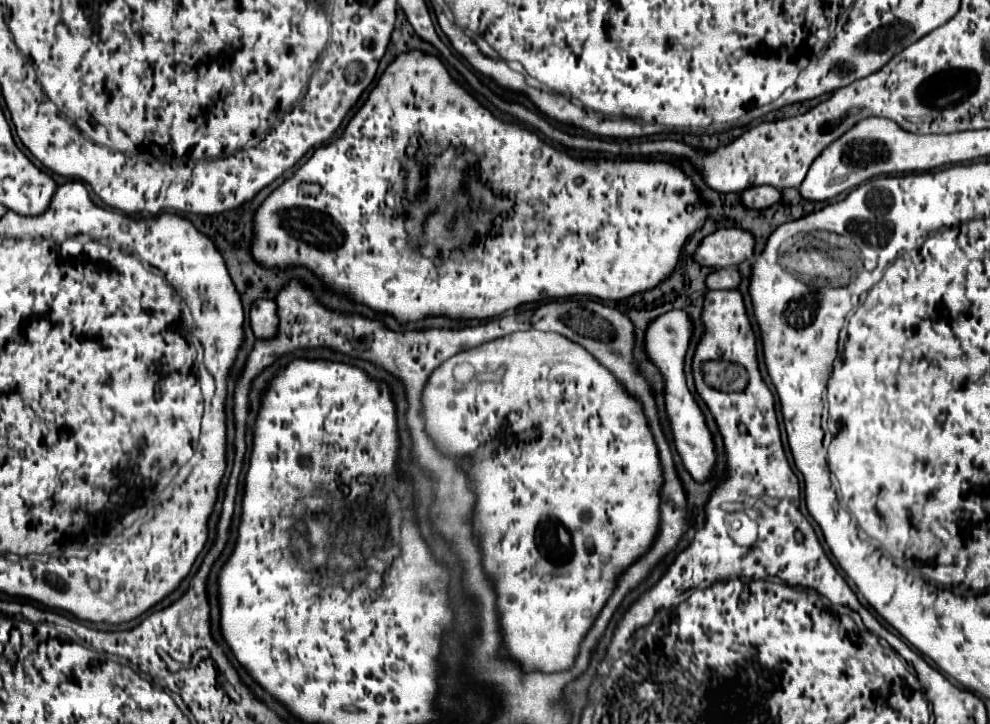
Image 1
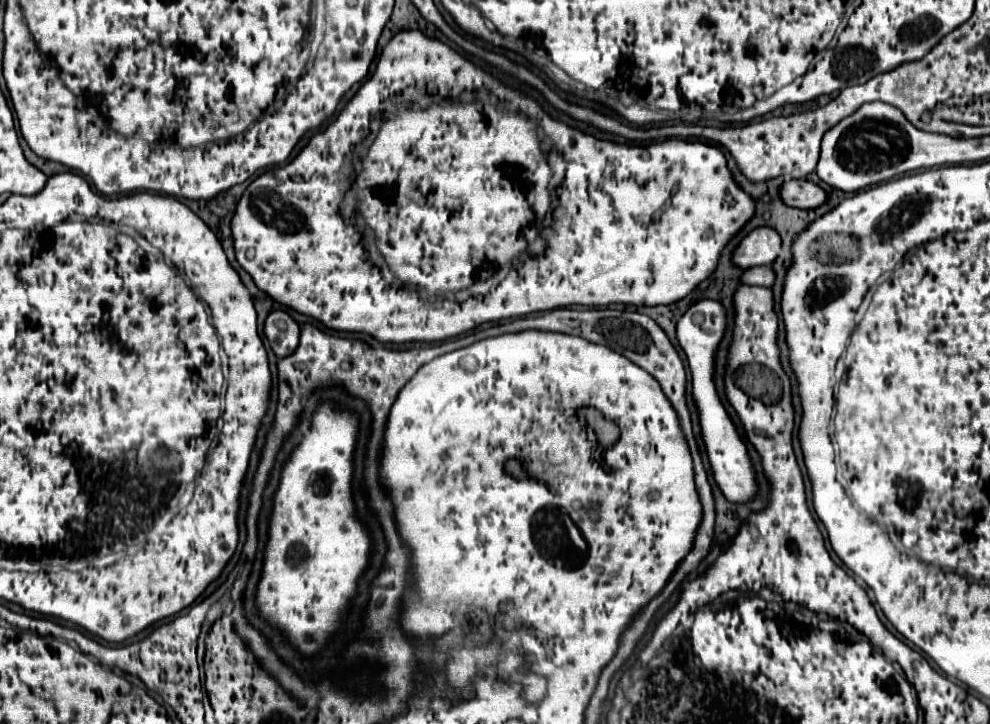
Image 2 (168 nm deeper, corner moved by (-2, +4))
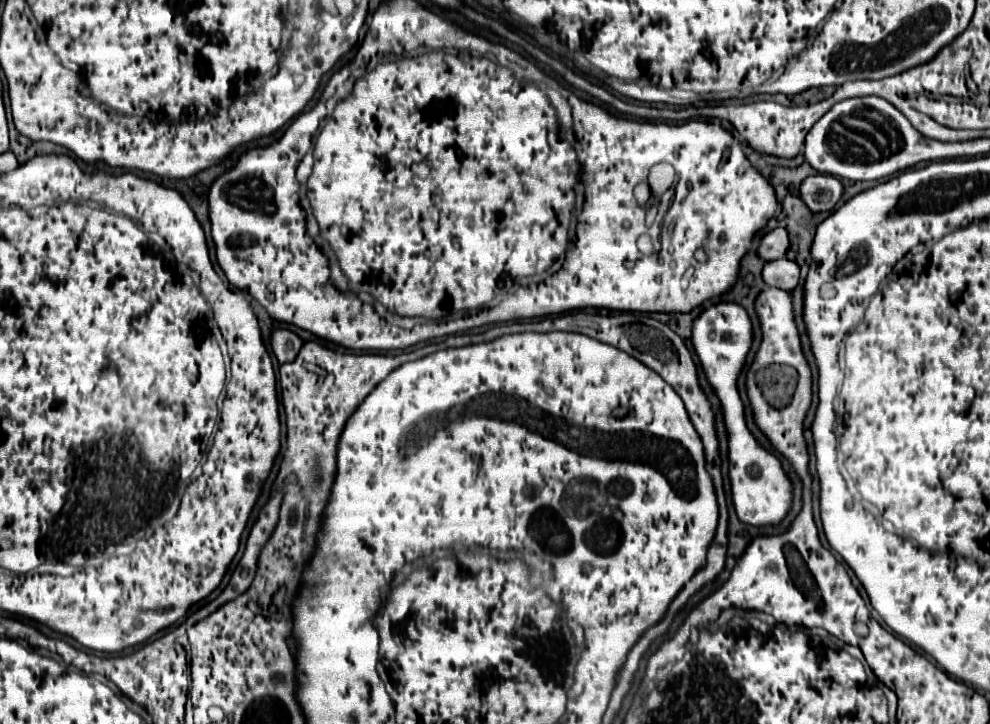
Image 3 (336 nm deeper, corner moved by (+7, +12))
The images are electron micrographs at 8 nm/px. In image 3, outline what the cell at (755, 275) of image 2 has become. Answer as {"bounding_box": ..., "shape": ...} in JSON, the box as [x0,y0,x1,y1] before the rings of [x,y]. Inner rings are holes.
{"bounding_box":[762,260,800,290],"shape":[[[772,260],[766,262],[762,268],[762,280],[768,286],[776,286],[782,290],[792,290],[800,282],[800,268],[798,264],[792,264],[792,260]]]}

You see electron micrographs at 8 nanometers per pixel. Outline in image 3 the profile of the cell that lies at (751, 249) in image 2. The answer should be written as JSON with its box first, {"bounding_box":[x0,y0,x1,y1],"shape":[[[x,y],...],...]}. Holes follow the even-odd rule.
{"bounding_box":[758,228,788,260],"shape":[[[774,228],[762,236],[762,242],[758,246],[758,256],[762,260],[776,260],[784,256],[784,248],[788,248],[788,234],[784,228]]]}

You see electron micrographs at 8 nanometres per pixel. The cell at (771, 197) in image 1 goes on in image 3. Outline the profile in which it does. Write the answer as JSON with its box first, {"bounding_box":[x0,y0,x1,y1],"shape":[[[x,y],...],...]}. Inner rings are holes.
{"bounding_box":[800,174,842,212],"shape":[[[826,174],[808,176],[800,184],[800,198],[812,212],[826,212],[836,206],[842,196],[842,184]]]}

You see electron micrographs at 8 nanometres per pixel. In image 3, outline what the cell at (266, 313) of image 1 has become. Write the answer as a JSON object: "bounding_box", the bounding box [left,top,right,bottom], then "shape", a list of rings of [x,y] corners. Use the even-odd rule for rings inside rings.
{"bounding_box":[270,328,302,364],"shape":[[[276,328],[270,334],[270,346],[272,346],[272,352],[278,358],[278,362],[284,364],[284,362],[292,362],[296,358],[296,354],[300,352],[302,340],[298,334],[294,334],[288,328]]]}

